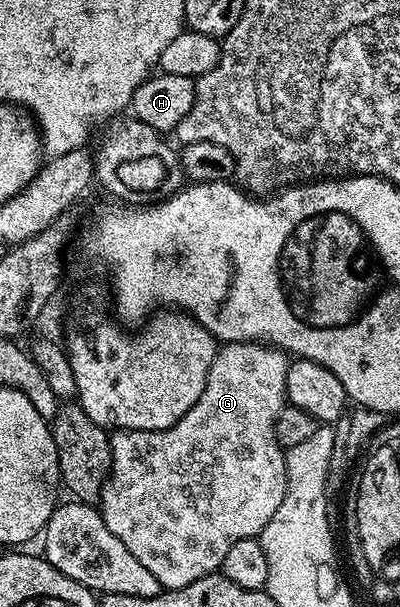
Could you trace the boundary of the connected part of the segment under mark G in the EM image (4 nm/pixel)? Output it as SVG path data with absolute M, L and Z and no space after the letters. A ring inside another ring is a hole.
M258 341L223 343L216 350L215 360L209 369L205 393L201 393L197 405L193 405L193 409L189 409L189 413L185 413L185 417L181 417L177 425L173 425L168 431L115 431L110 436L111 470L101 496L103 520L105 525L109 525L110 531L124 543L125 549L129 549L129 553L133 553L133 557L137 557L137 561L141 561L141 565L145 565L145 569L149 569L149 573L157 577L160 588L176 591L201 577L216 574L223 566L225 553L229 553L229 549L233 549L237 541L262 536L265 525L269 525L274 520L277 505L281 505L288 498L286 496L289 494L287 457L285 448L275 435L275 422L278 415L288 405L285 389L288 366L288 352L274 345Z

